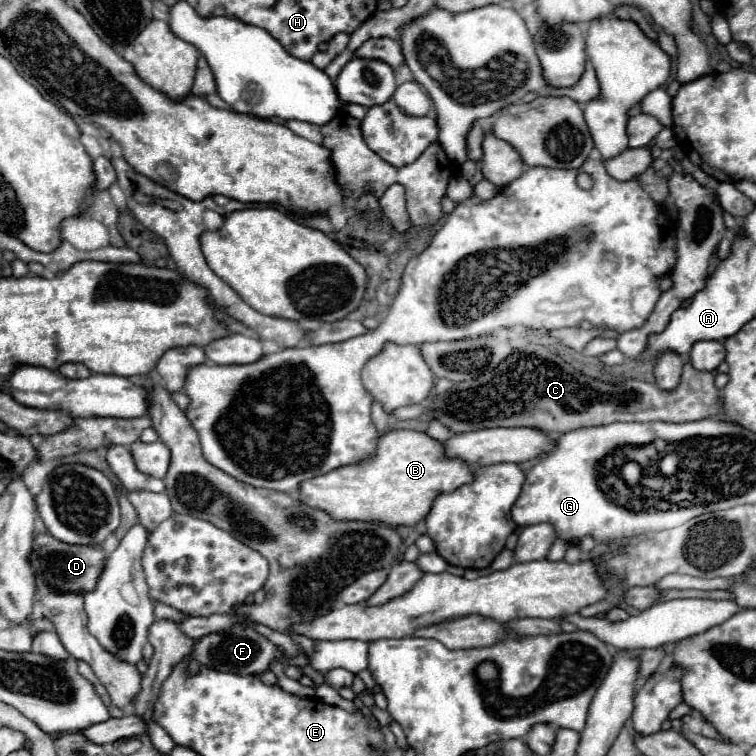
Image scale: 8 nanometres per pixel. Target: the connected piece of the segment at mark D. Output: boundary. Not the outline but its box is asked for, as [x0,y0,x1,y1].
[28,533,106,593]

